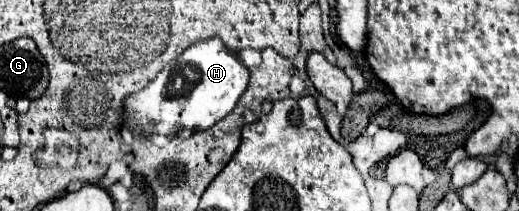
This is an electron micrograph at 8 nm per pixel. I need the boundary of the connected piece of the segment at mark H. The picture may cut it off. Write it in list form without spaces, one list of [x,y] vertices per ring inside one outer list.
[[[221,38],[195,42],[173,64],[167,64],[147,88],[125,100],[123,122],[129,124],[133,132],[145,130],[147,134],[165,136],[181,130],[207,130],[231,114],[247,84],[249,70],[237,58],[237,52],[227,48]]]

